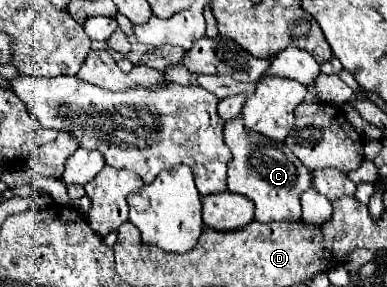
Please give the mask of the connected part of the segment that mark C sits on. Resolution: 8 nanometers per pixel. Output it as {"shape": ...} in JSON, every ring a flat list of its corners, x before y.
{"shape":[[242,117,226,121,224,141,234,155,228,163,228,191,254,201,254,219,260,223,302,221,300,195,312,187,312,171,304,167,282,141,276,143,272,139,264,139,264,135,256,135,254,131,244,131]]}

